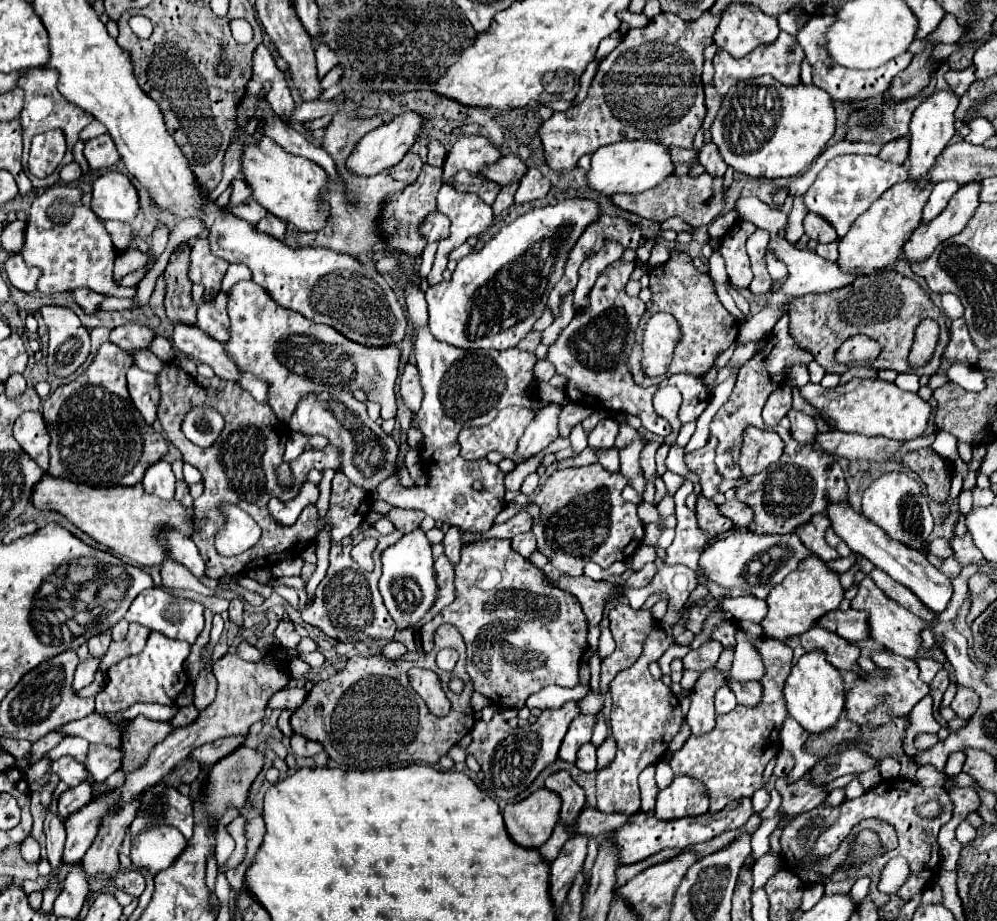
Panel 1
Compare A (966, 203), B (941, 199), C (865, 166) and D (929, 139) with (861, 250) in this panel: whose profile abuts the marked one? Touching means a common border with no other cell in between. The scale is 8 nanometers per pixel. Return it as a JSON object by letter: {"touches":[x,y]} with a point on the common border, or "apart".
{"A":{"touches":[909,237]},"B":{"touches":[926,203]},"C":{"touches":[870,206]},"D":{"touches":[918,183]}}

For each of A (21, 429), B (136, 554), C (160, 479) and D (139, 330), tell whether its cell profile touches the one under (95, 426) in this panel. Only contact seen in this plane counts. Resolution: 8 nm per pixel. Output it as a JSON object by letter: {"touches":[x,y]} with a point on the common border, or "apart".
{"A":{"touches":[49,439]},"B":{"touches":[89,484]},"C":{"touches":[148,467]},"D":{"touches":[119,347]}}

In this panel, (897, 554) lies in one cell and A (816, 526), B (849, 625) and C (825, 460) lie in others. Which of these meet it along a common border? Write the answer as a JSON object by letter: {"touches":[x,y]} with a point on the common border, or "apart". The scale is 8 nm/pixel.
{"A":{"touches":[829,519]},"B":"apart","C":{"touches":[834,501]}}

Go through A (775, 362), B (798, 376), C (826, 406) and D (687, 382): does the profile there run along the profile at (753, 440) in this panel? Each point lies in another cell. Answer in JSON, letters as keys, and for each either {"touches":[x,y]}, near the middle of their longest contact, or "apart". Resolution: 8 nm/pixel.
{"A":{"touches":[740,443]},"B":"apart","C":"apart","D":"apart"}

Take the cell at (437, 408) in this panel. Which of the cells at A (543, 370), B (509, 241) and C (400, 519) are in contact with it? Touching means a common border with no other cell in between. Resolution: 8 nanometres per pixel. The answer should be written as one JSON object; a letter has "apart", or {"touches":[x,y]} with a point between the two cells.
{"A":{"touches":[533,369]},"B":{"touches":[453,344]},"C":{"touches":[411,508]}}

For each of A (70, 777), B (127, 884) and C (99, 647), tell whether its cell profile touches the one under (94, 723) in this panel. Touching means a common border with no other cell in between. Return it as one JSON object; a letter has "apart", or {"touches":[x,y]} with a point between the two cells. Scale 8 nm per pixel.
{"A":"apart","B":"apart","C":"apart"}

